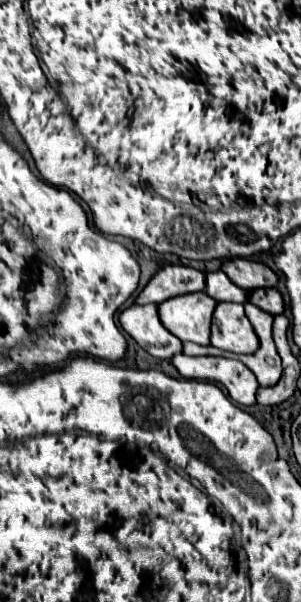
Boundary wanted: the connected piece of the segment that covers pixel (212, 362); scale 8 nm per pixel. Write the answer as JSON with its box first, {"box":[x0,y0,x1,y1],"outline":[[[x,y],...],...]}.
{"box":[172,354,258,406],"outline":[[[176,354],[172,358],[172,364],[180,372],[182,378],[190,380],[210,380],[220,382],[230,398],[238,404],[250,406],[256,404],[256,390],[258,382],[254,374],[238,360],[222,358],[222,356],[186,356]]]}

